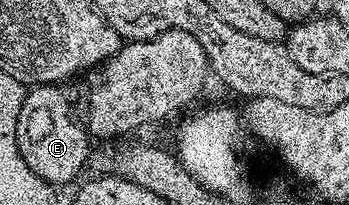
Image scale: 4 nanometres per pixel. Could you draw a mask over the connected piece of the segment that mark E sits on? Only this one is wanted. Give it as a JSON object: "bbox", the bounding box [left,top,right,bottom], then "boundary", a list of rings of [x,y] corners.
{"bbox":[16,84,90,187],"boundary":[[[59,84],[34,85],[25,92],[22,111],[18,111],[16,142],[26,163],[43,181],[61,187],[72,181],[89,164],[90,134],[83,124],[72,118],[72,105]]]}

